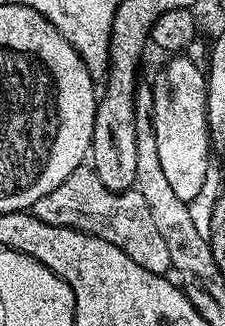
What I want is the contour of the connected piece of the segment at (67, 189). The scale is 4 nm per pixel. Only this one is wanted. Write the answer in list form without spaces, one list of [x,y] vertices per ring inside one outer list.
[[[90,164],[78,165],[73,175],[61,183],[61,187],[49,195],[41,195],[33,206],[33,212],[37,219],[50,225],[70,225],[73,229],[94,233],[96,237],[121,247],[121,251],[125,251],[133,263],[141,263],[145,271],[166,274],[171,269],[169,247],[165,247],[165,239],[161,239],[149,206],[138,189],[132,187],[122,193],[113,193],[105,187],[105,183],[101,183]]]

